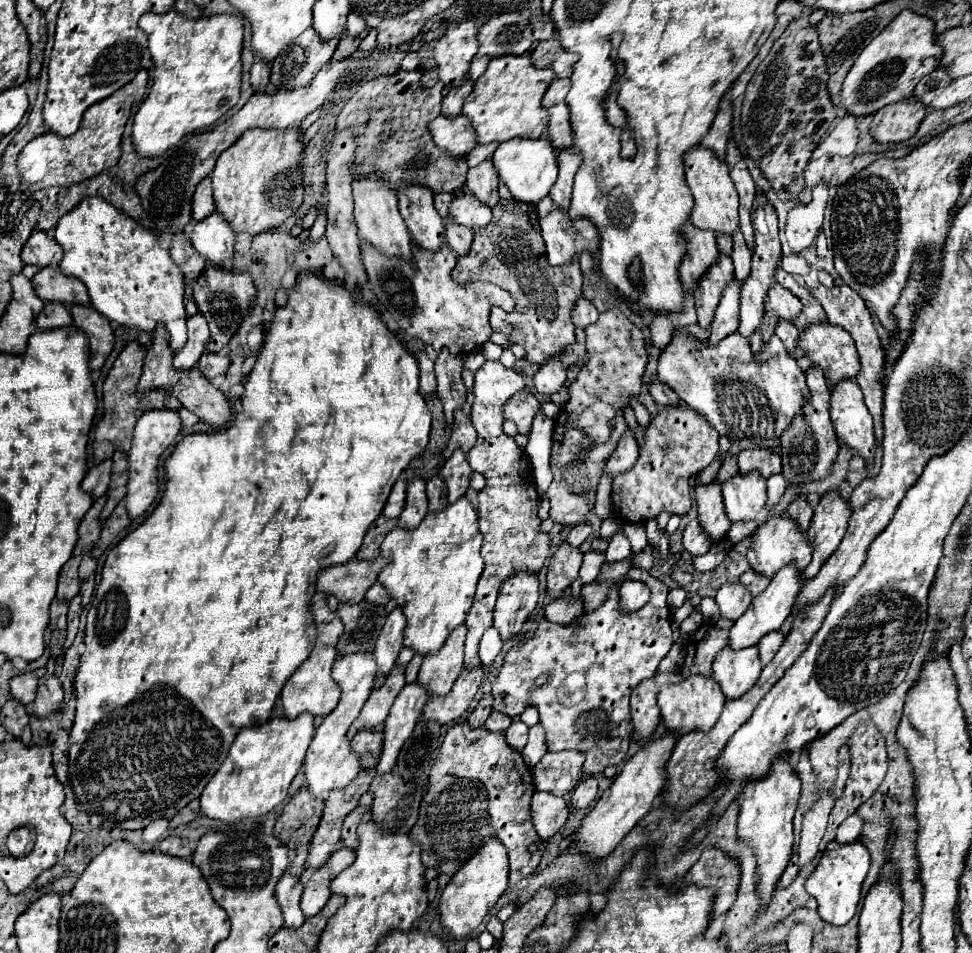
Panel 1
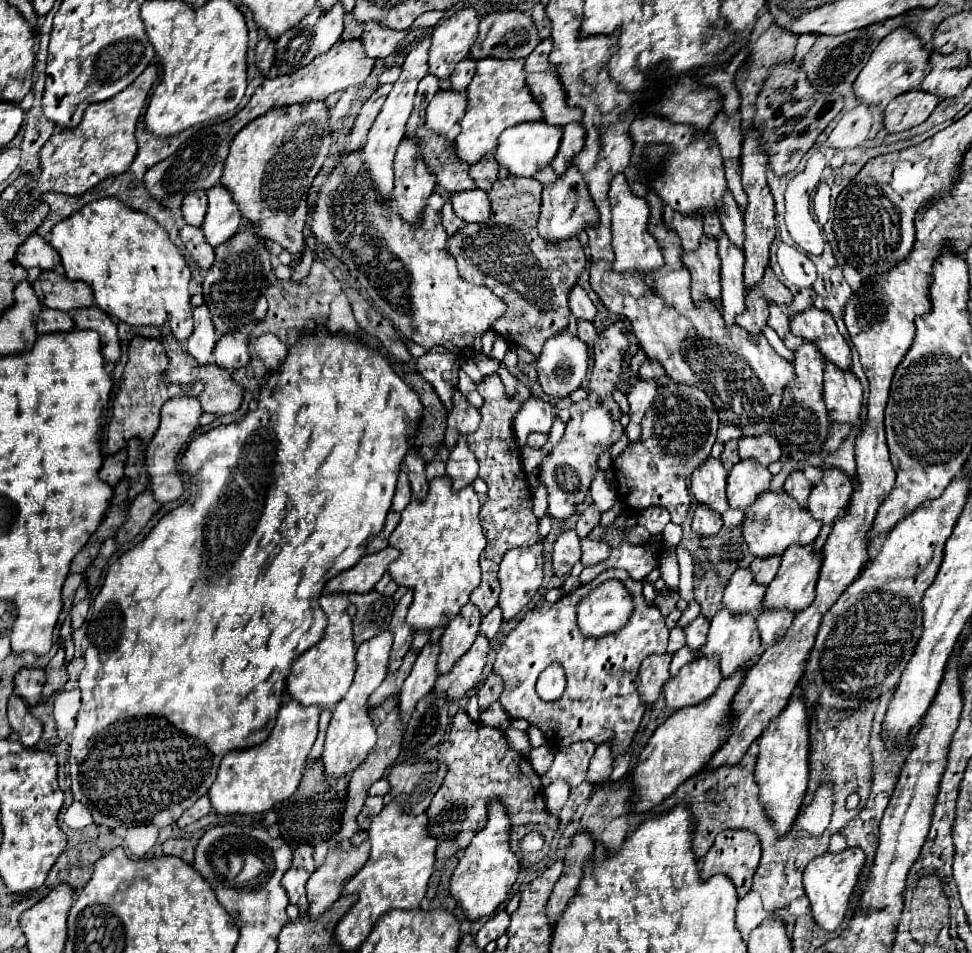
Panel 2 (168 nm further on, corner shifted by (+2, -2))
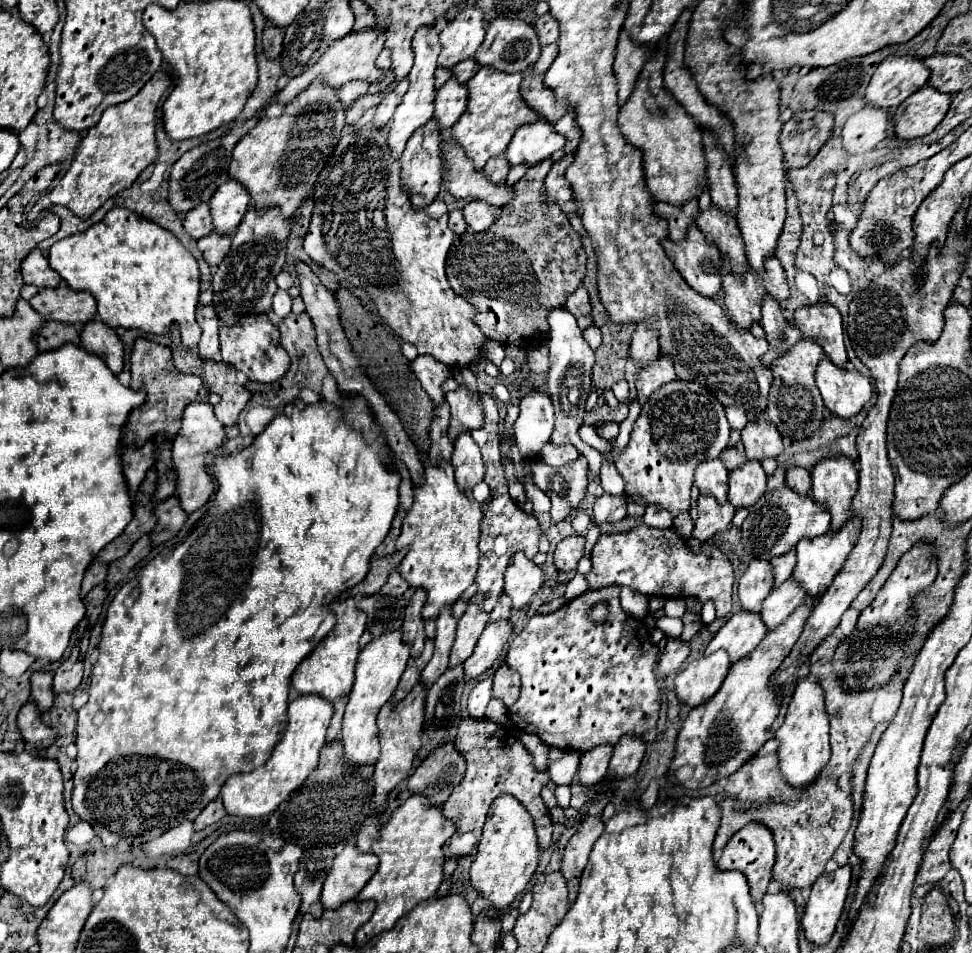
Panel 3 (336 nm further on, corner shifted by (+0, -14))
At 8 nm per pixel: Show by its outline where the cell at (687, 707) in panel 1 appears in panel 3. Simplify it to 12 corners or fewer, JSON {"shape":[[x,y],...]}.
{"shape":[[716,651],[686,665],[674,679],[680,701],[712,699],[732,661]]}

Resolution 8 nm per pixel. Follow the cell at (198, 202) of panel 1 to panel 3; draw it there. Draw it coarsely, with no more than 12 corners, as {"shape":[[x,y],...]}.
{"shape":[[198,205],[184,217],[192,239],[212,233],[208,205]]}

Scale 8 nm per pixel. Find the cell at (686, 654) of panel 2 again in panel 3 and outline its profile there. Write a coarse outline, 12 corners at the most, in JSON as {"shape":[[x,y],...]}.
{"shape":[[736,611],[706,647],[730,661],[752,653],[768,633],[760,613]]}

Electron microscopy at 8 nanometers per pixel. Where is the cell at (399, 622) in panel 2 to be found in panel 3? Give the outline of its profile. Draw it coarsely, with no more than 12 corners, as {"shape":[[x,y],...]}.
{"shape":[[416,589],[404,611],[402,635],[420,655],[426,635],[420,611],[426,591]]}

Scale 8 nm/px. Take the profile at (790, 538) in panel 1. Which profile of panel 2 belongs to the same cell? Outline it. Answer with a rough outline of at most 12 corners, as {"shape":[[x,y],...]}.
{"shape":[[784,491],[746,509],[742,535],[760,559],[810,545],[822,523]]}

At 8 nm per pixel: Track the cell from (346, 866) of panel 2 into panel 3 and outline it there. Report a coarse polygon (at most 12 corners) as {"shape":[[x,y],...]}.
{"shape":[[348,847],[322,889],[324,909],[354,899],[376,873],[378,857]]}

